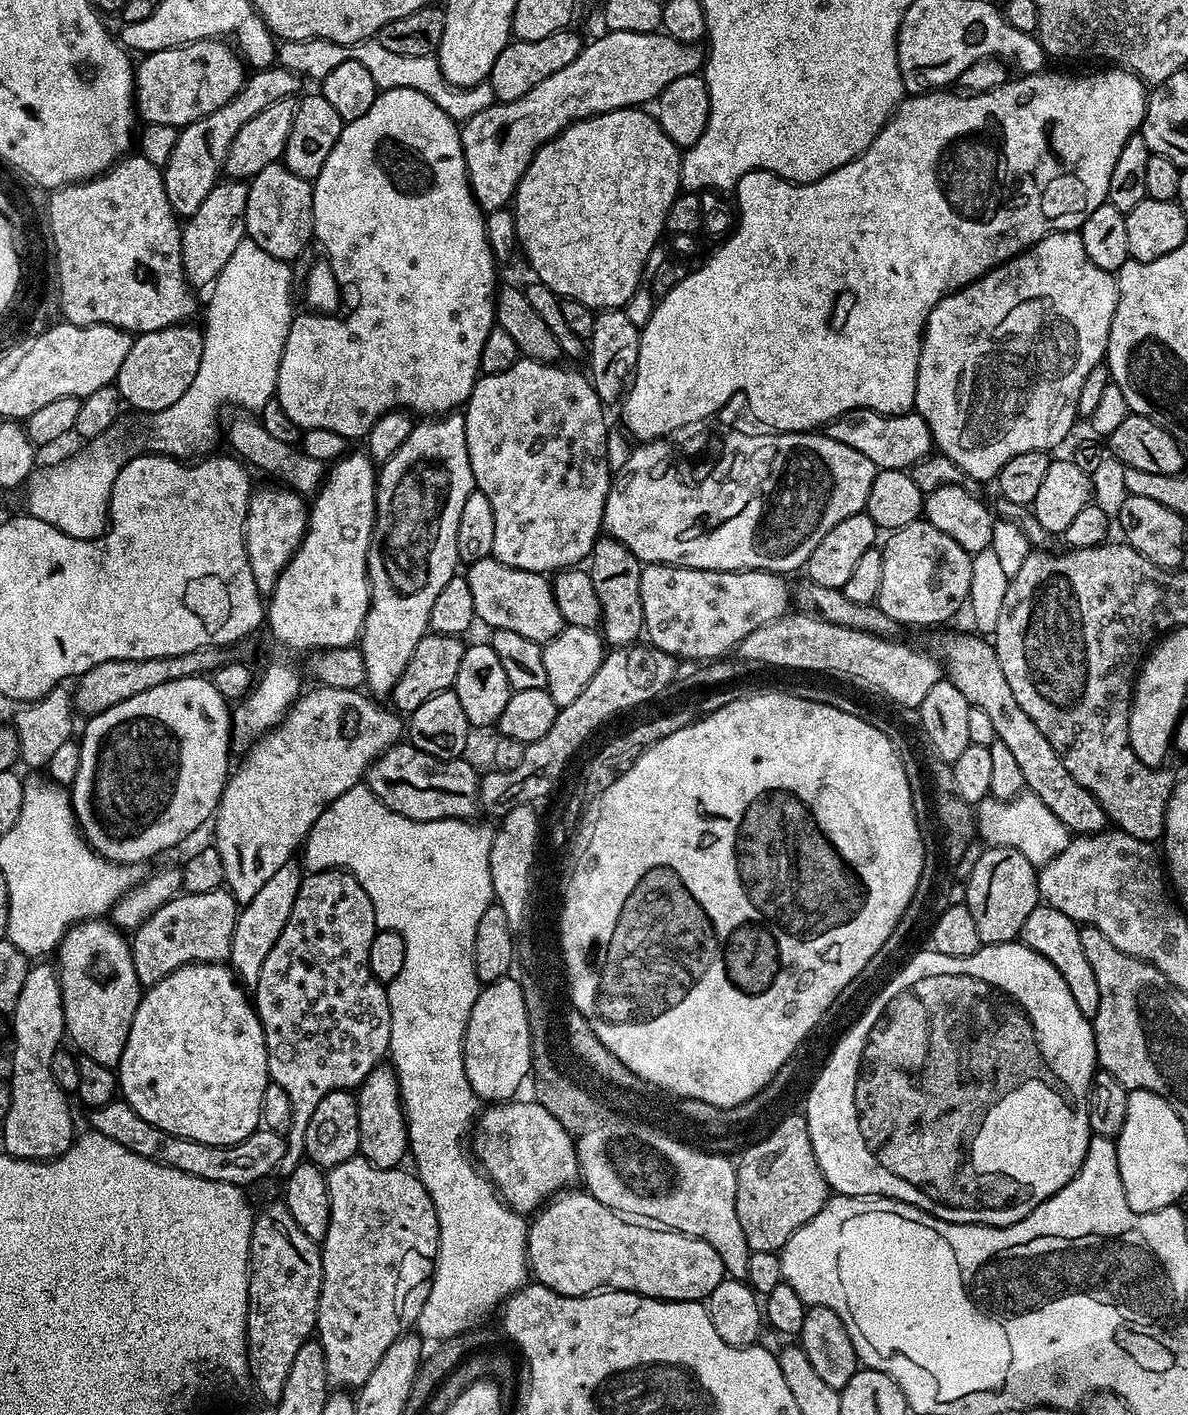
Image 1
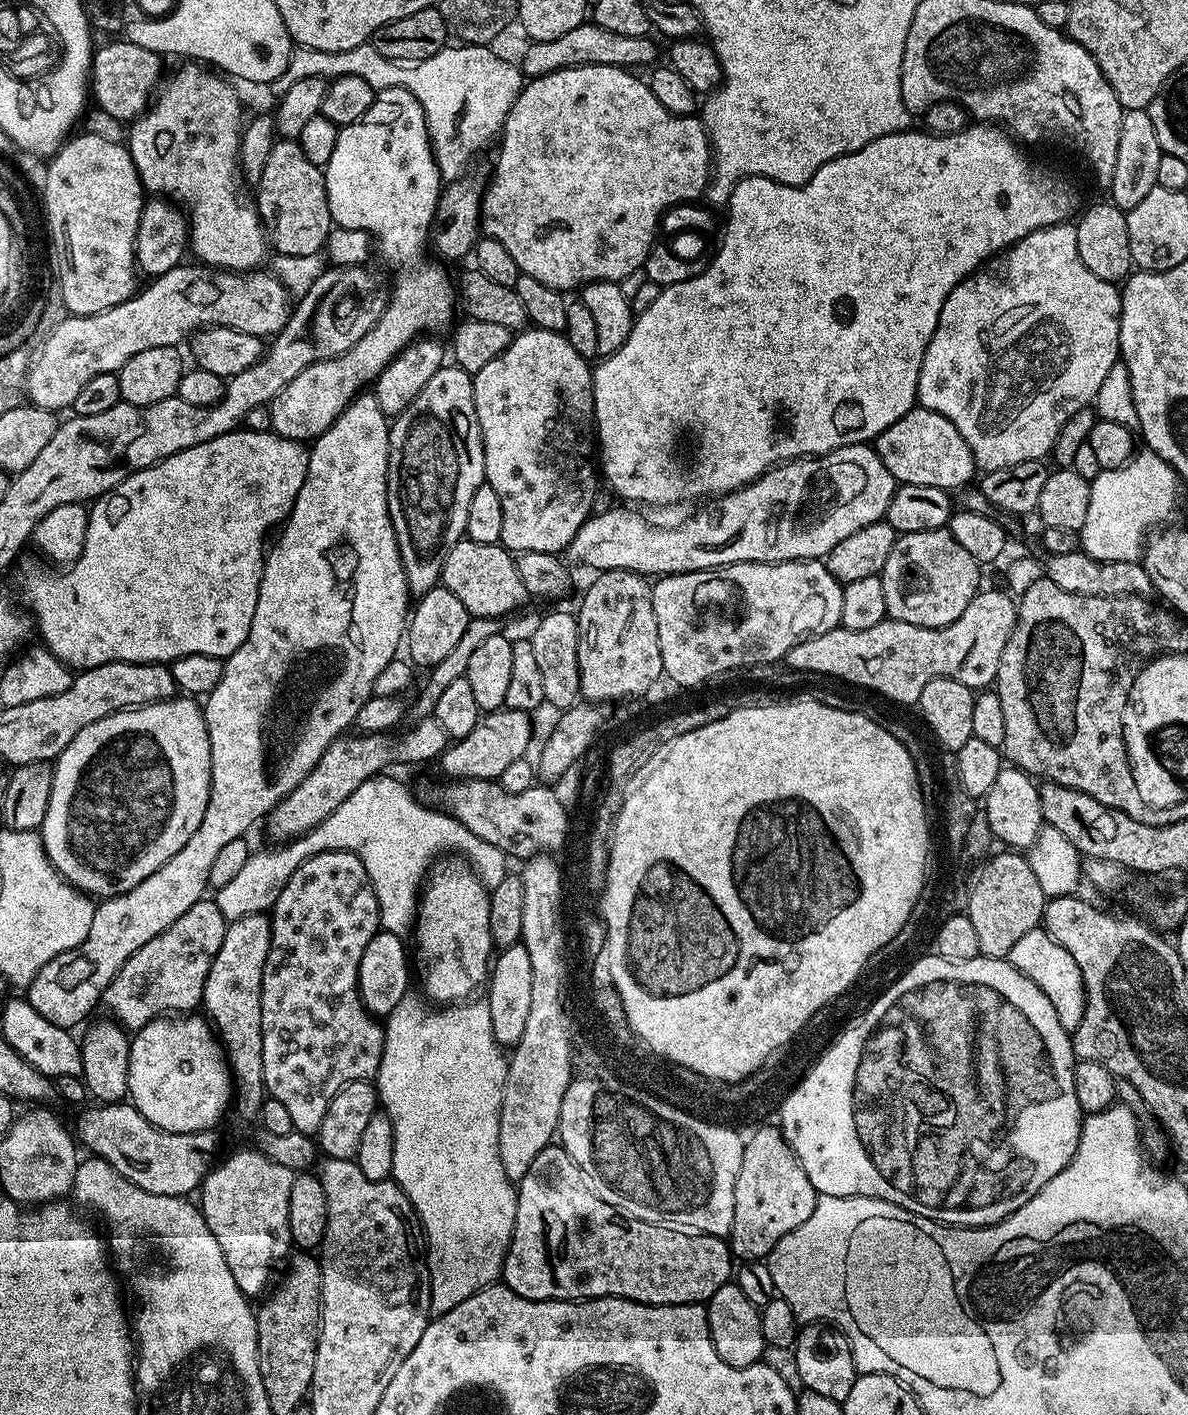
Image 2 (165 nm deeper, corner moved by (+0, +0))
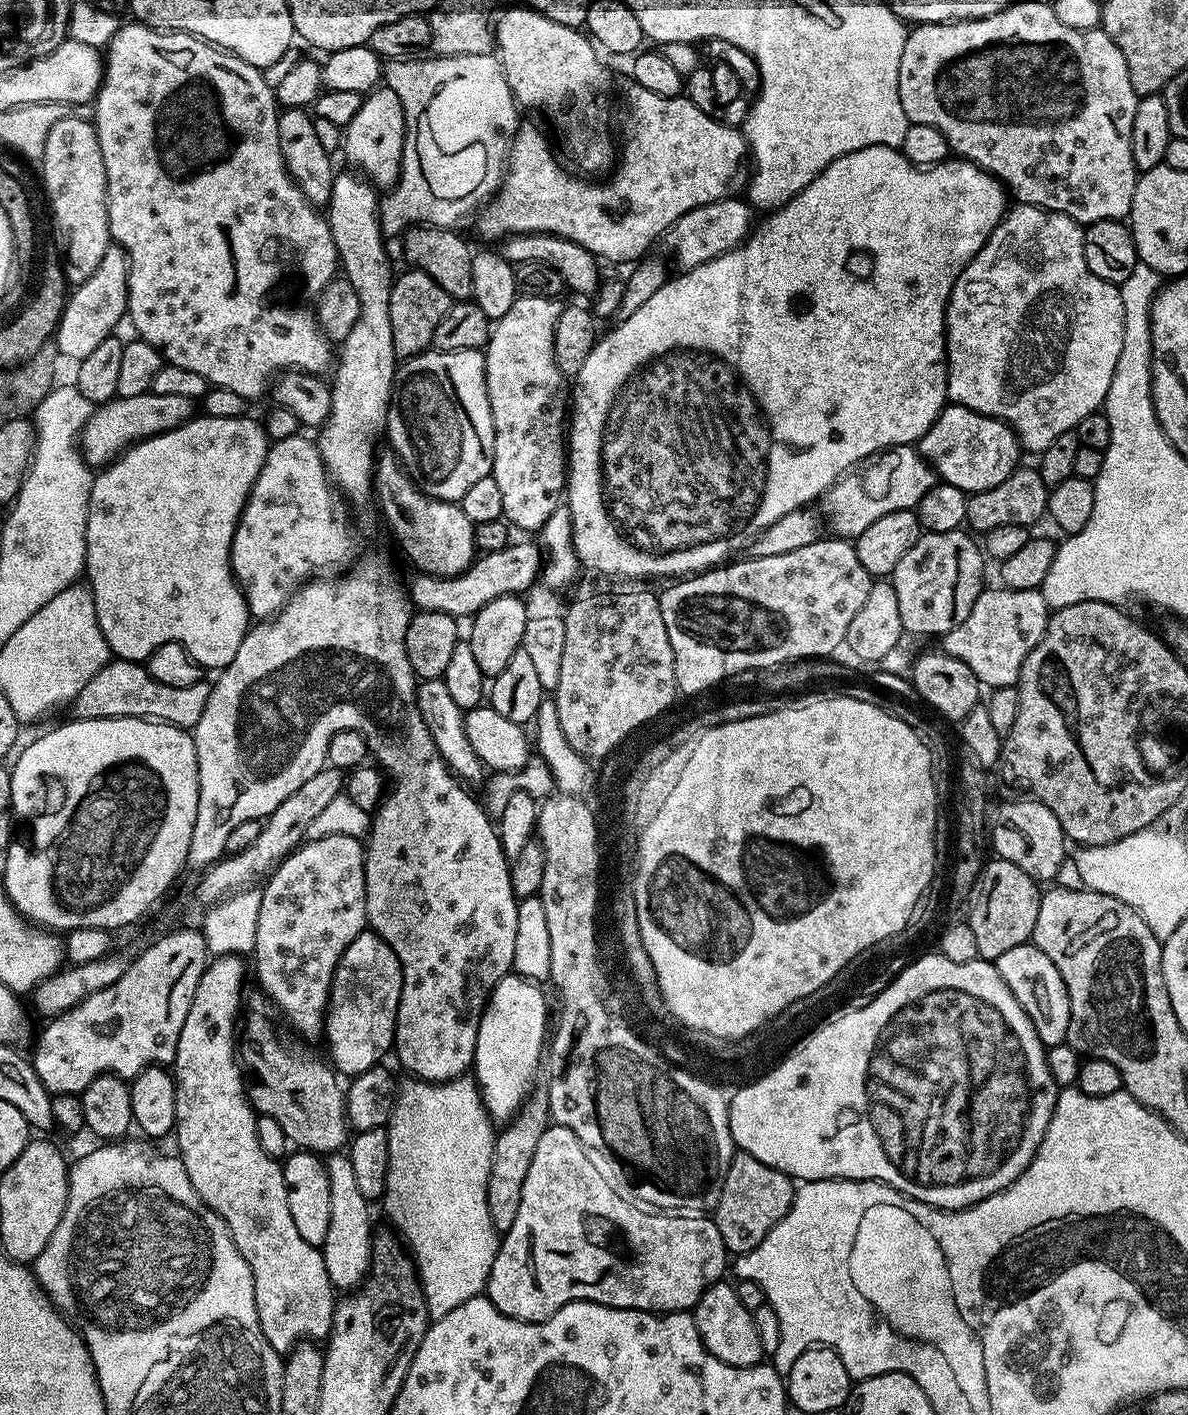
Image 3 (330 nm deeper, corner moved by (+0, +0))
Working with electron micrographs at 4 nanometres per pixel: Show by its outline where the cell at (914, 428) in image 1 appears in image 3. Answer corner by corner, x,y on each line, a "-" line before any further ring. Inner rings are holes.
949,403
918,441
918,451
943,483
958,486
965,494
971,494
1006,482
1021,463
1022,445
1003,420
983,416
961,404

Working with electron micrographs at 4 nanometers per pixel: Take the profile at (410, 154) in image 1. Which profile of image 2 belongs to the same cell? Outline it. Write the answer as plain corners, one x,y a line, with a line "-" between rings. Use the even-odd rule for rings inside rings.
399,86
381,87
363,120
345,124
339,129
338,142
334,142
334,154
330,154
330,162
324,165
322,171
333,225
337,228
361,228
375,241
375,251
380,251
380,256
386,263
397,264
400,268
412,265
405,270
404,276
397,278
396,289
391,289
388,308
381,320
352,349
343,356
318,360
309,368
304,368
298,378
290,381
272,401
271,431
277,436
297,442
312,442
322,435
336,421
340,411
357,395
356,387
364,383
371,385
380,371
406,345
427,333
424,332
427,328
440,328
448,323
451,325
452,307
455,309
458,304
453,277
452,280
448,277
443,263
416,264
424,256
424,247
428,248
430,244
430,229
434,224
436,204
442,191
442,177
436,157
432,154
432,141
428,138
424,111
410,90

